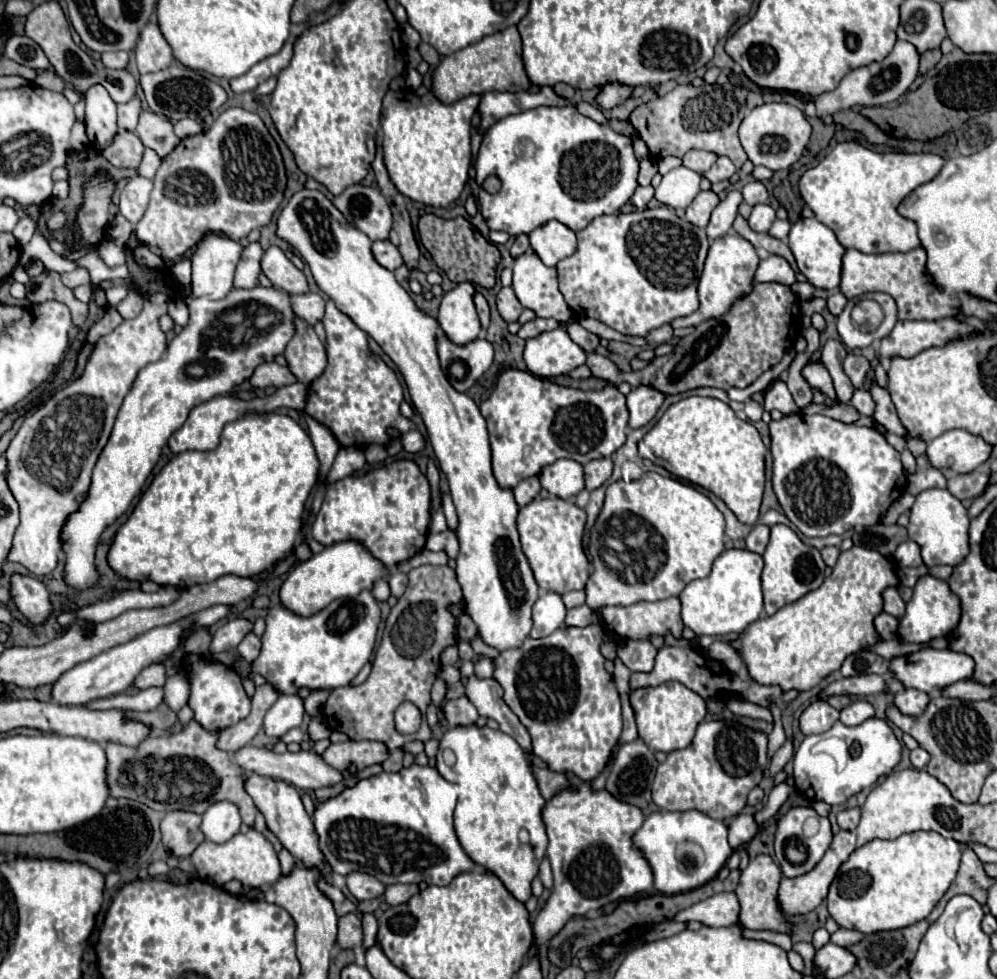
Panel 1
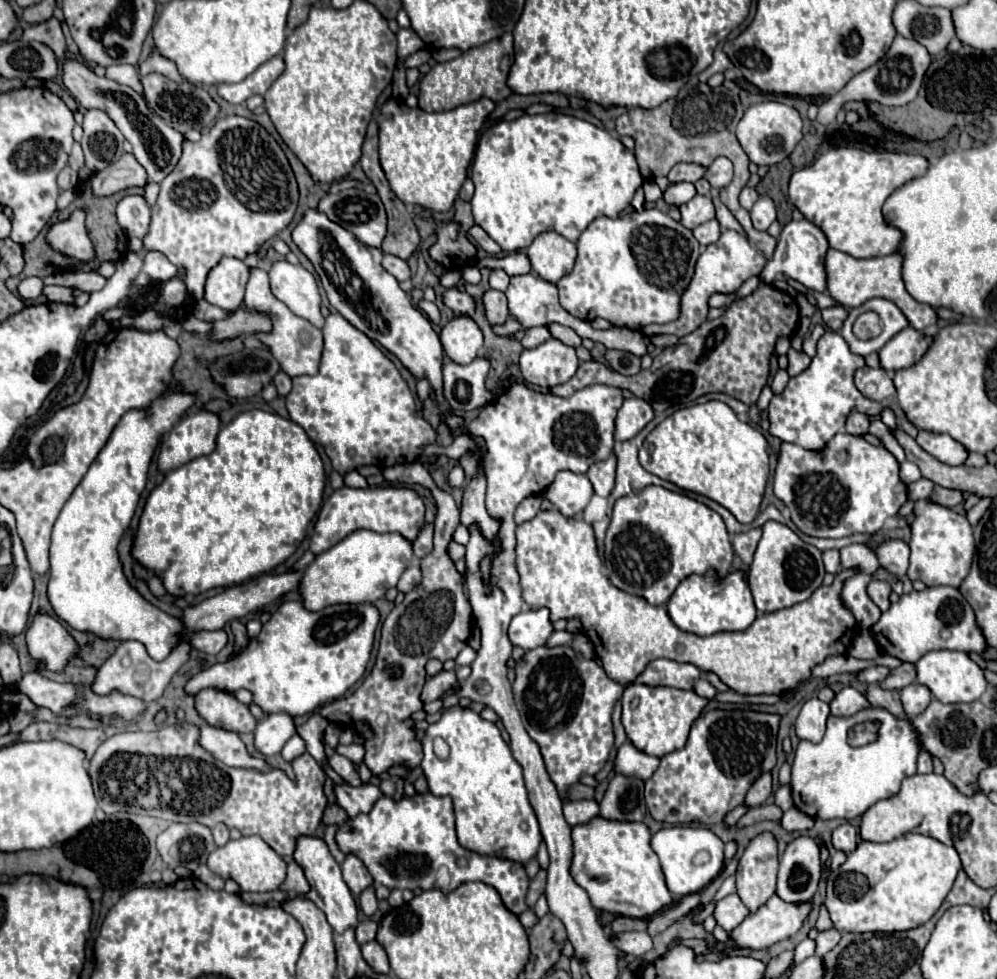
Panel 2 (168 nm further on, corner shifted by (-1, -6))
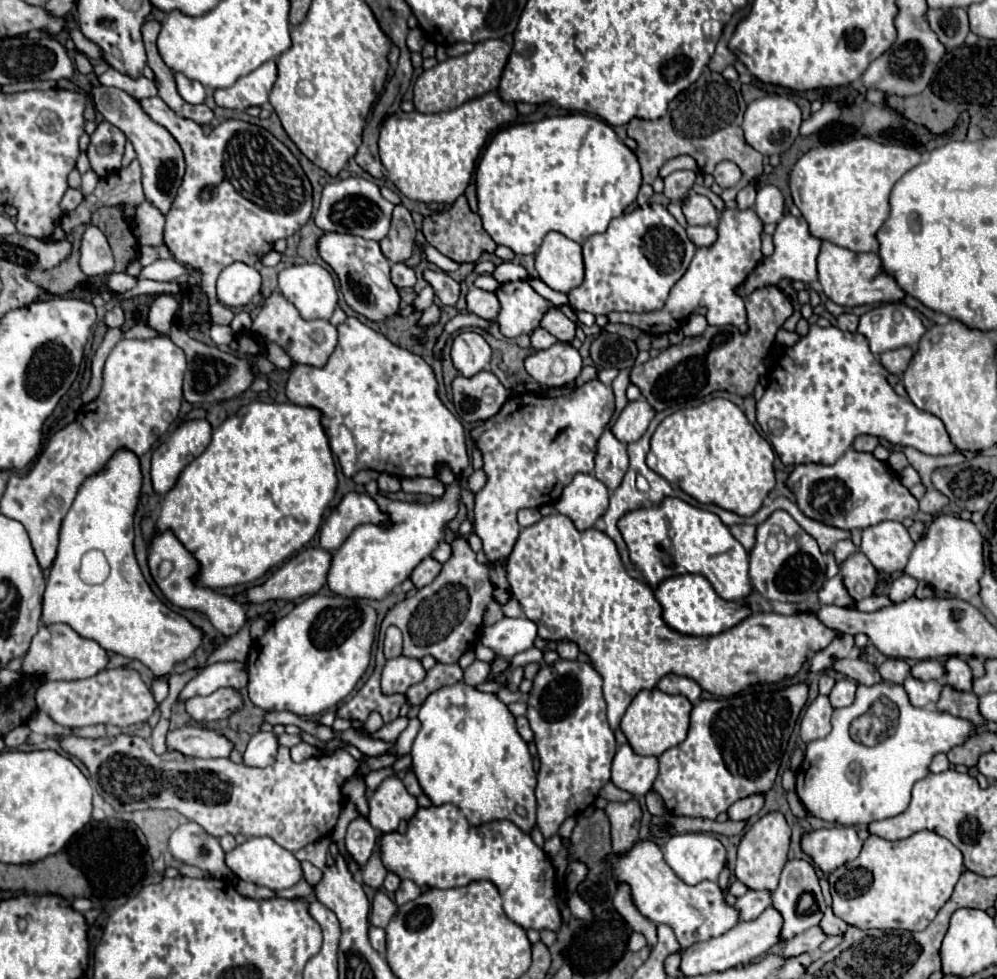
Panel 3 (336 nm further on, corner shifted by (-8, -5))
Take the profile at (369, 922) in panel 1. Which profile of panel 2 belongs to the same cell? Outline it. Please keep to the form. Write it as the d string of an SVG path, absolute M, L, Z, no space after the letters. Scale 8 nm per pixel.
M374 886L366 888L362 894L360 894L360 908L366 916L372 916L378 908L378 900L376 900L376 892L374 892Z

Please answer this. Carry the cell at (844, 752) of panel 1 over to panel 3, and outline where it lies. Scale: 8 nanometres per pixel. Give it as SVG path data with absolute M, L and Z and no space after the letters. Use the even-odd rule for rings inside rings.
M879 683L873 687L859 685L855 703L835 709L831 717L833 731L825 739L807 743L805 759L797 771L797 795L805 809L825 821L841 825L867 825L903 813L911 801L911 787L929 773L929 761L937 753L947 753L973 733L965 719L933 709L917 709L909 703L903 685ZM887 697L899 707L897 731L875 747L865 747L849 737L849 725L879 699Z

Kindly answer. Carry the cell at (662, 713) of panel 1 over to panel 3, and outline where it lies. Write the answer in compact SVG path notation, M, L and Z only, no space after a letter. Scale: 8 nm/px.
M645 689L635 695L631 705L627 707L627 713L621 721L621 731L625 733L629 745L637 755L653 755L659 757L667 749L679 745L685 741L689 731L689 713L693 705L687 697L681 695L667 695L659 689Z

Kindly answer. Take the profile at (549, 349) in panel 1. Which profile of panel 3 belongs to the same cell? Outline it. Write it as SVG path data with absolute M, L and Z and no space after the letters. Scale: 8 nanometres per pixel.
M557 341L545 351L537 351L525 359L527 373L549 387L571 383L581 373L581 355L571 343Z

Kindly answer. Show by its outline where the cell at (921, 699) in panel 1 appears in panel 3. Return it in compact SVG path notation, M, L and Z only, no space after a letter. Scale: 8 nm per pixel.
M909 675L905 679L903 687L905 687L913 707L933 707L939 699L943 683L939 683L939 681L919 681L919 679Z

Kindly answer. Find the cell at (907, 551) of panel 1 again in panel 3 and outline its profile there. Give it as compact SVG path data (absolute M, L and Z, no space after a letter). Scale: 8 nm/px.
M883 521L863 531L861 551L869 557L873 567L881 573L905 571L913 549L907 529L899 521Z

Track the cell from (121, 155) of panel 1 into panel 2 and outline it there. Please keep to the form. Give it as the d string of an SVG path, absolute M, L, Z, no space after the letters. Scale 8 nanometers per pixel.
M124 154L118 162L114 162L114 166L108 166L106 170L94 174L90 178L90 186L92 194L102 198L126 188L146 186L146 172L132 154Z

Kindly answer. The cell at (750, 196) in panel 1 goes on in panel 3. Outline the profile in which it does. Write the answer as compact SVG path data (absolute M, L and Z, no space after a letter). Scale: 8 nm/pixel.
M747 185L739 191L737 195L737 205L739 209L751 209L755 205L755 195L757 195L757 189L753 185Z

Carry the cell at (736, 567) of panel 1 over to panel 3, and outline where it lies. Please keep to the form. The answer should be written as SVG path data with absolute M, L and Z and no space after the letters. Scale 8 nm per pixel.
M687 573L687 575L665 579L655 589L655 597L663 607L665 623L671 629L675 629L679 633L685 633L685 635L711 637L711 635L717 635L721 631L727 631L727 629L735 627L737 623L741 623L743 619L747 619L751 615L751 607L747 607L743 603L737 603L737 601L721 599L703 575Z

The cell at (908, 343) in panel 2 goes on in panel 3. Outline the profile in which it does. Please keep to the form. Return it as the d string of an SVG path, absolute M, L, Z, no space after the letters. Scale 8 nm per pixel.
M901 347L901 349L893 349L893 351L885 351L881 353L881 363L883 367L893 373L893 375L899 375L903 373L907 367L909 367L909 361L913 359L913 349L909 347Z

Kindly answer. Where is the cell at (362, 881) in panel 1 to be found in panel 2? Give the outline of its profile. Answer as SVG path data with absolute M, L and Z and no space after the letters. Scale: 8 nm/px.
M346 854L346 860L342 864L342 872L344 872L344 880L350 886L352 894L360 894L364 888L372 886L374 880L370 876L370 872L366 870L364 862L356 856L356 854Z

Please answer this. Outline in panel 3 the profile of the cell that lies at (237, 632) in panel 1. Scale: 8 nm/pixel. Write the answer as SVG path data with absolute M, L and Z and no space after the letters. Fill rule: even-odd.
M117 449L101 471L83 481L61 525L59 551L43 597L43 621L47 625L67 623L81 637L97 641L107 651L139 659L157 677L163 677L199 649L205 633L161 603L141 575L133 553L133 513L141 487L141 463L131 449ZM89 549L103 551L111 565L111 573L101 585L87 585L79 579L79 563Z

